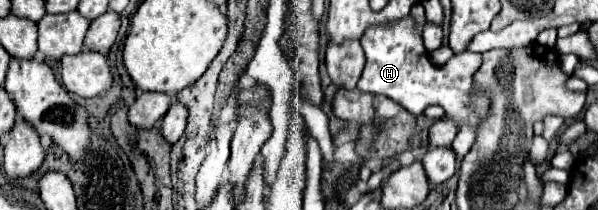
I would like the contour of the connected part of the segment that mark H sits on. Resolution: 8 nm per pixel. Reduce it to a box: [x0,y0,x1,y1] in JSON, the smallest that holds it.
[356,16,490,160]

